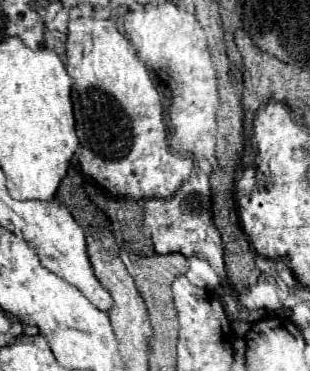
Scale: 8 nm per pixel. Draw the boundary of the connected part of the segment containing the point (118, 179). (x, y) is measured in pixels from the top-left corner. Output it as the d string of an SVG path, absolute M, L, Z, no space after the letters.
M92 17L72 19L68 25L68 41L66 41L66 71L74 79L72 103L76 117L76 133L80 139L80 167L84 175L92 177L98 185L102 185L108 193L126 199L148 199L148 197L172 197L174 191L182 185L184 179L192 173L192 159L178 155L166 143L166 127L164 127L164 109L160 101L160 93L156 91L154 81L146 65L138 59L132 43L122 35L114 21L100 21Z

